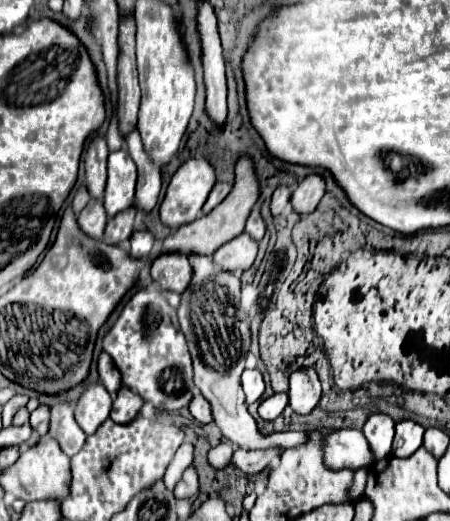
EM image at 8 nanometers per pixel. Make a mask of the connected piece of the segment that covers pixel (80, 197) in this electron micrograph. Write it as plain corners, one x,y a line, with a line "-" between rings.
85,183
81,185
81,187
77,187
77,191
75,191
75,197
73,197
73,209
77,211
77,213
81,213
81,209
87,205
87,201
89,201
89,191
85,189

